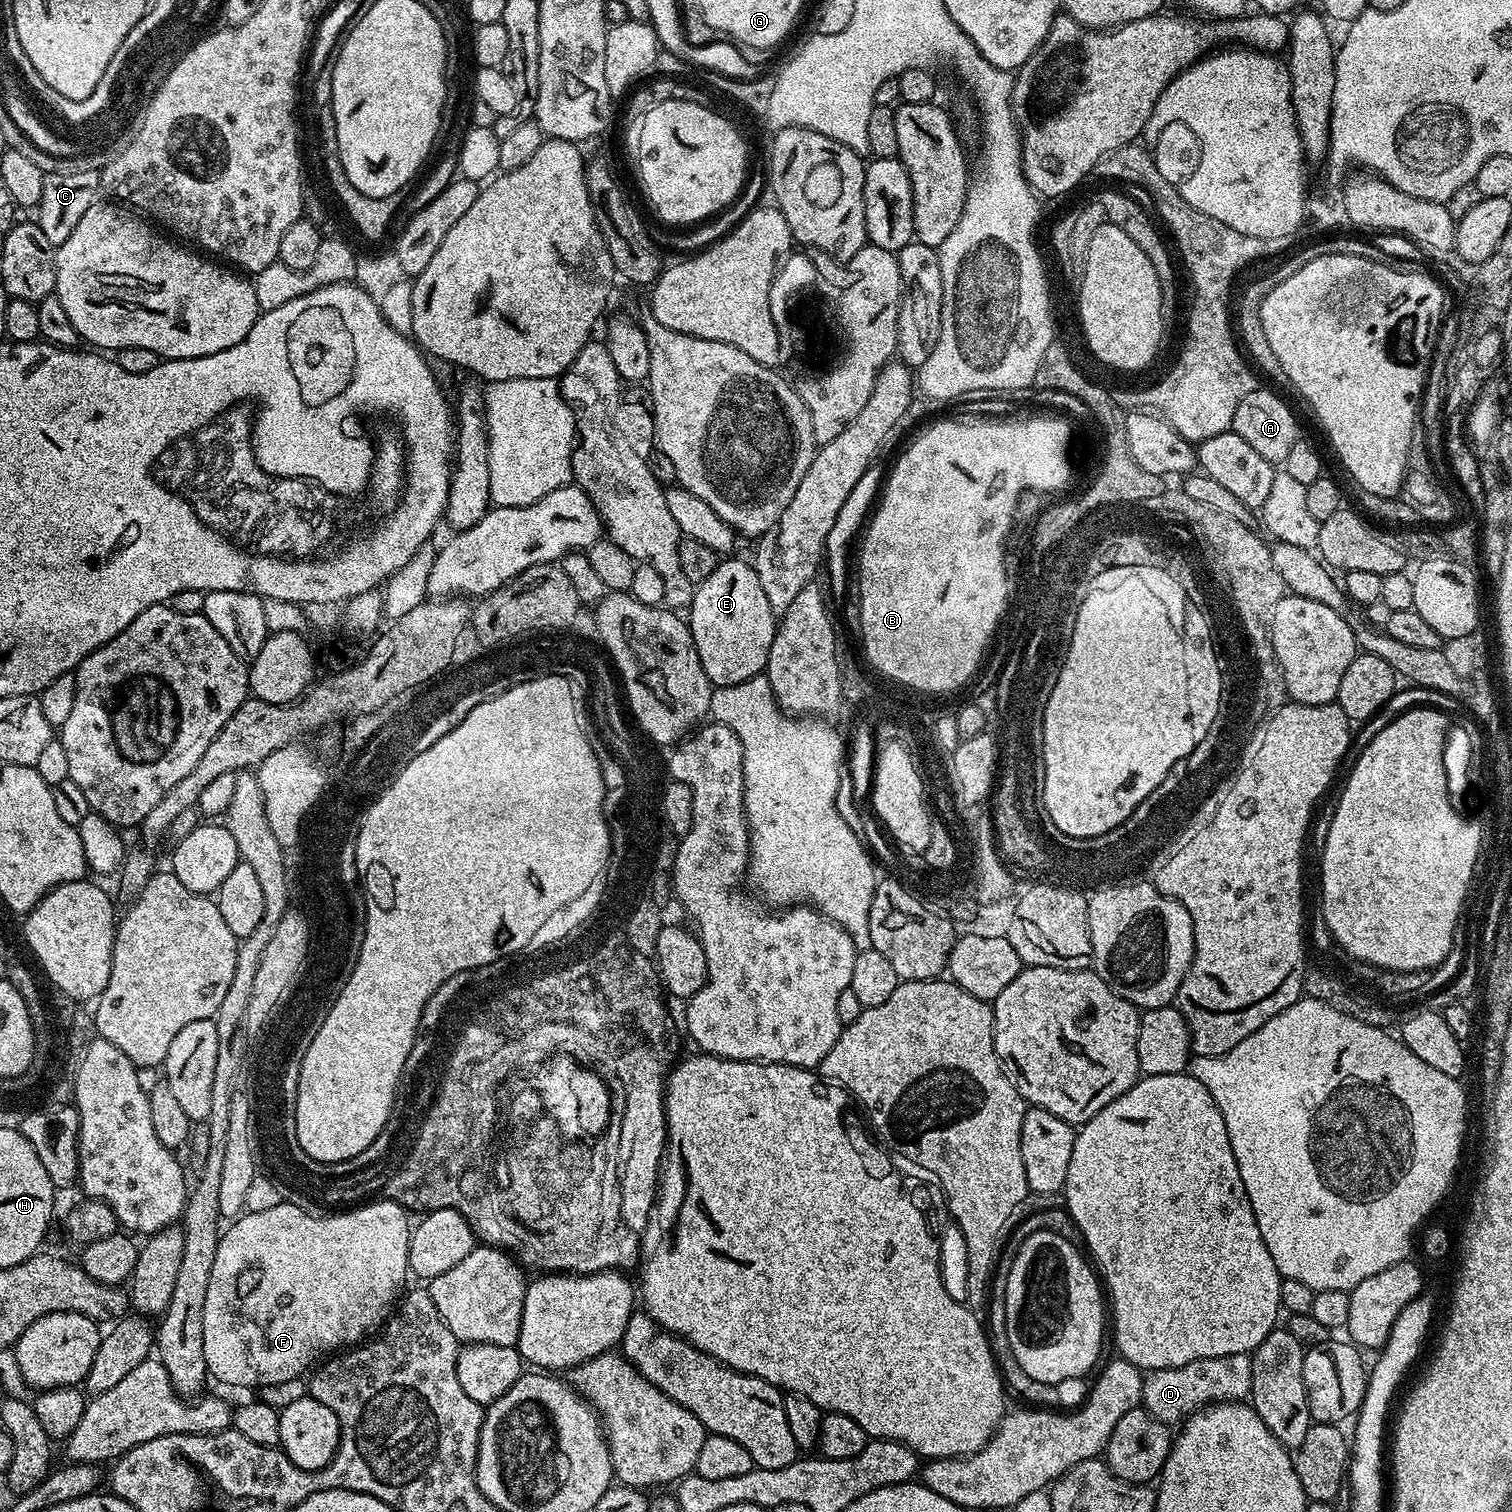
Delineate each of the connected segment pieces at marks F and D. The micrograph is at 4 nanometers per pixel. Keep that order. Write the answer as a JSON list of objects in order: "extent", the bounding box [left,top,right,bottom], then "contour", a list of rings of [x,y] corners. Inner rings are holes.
[{"extent":[202,1198,410,1388],"contour":[[[383,1198],[377,1204],[368,1204],[365,1208],[354,1209],[353,1212],[340,1212],[337,1216],[311,1216],[296,1204],[272,1204],[269,1208],[252,1211],[245,1211],[243,1215],[229,1223],[232,1224],[229,1228],[227,1225],[223,1229],[218,1242],[218,1254],[214,1254],[214,1270],[210,1270],[210,1286],[206,1290],[206,1310],[202,1314],[202,1350],[206,1350],[208,1375],[213,1381],[221,1380],[222,1383],[233,1384],[236,1388],[268,1388],[271,1384],[288,1384],[291,1380],[298,1379],[304,1371],[307,1373],[321,1358],[337,1350],[359,1345],[365,1338],[371,1337],[392,1315],[398,1301],[405,1295],[404,1283],[410,1279],[408,1264],[410,1235],[408,1217],[410,1216],[402,1205],[392,1199]]]},{"extent":[1141,1352,1252,1426],"contour":[[[1247,1352],[1222,1358],[1202,1358],[1166,1370],[1151,1370],[1144,1377],[1141,1405],[1169,1426],[1179,1425],[1209,1404],[1244,1402],[1252,1395],[1252,1357]]]}]

